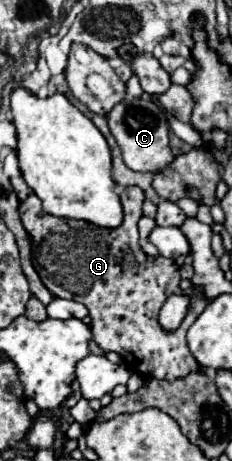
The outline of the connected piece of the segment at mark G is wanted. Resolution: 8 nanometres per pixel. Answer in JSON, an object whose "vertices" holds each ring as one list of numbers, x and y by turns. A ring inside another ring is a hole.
{"vertices":[[126,187,124,193,120,195,122,203,126,203,124,209,124,221,116,229,102,229,90,223,82,221,66,221,66,219,42,219,50,217,42,213,40,201,30,197,32,201,24,201,20,205,22,209,22,223,28,223,28,233,32,237,32,249,34,249,34,267,42,279,42,283,48,287,48,291,54,297,64,297,64,299,74,299,80,301,88,307,90,317,92,317,92,333,94,341,102,347,102,351,116,351,120,353,128,363,132,363,130,369,132,373,138,373,142,377,158,377,158,379,180,379,186,377,192,371,198,371,198,363,188,351,186,345,186,331,192,327,192,323,198,319,198,315,206,307,206,299,198,295,196,301,196,311,188,311,184,323,180,329,174,333,166,333,160,323,158,323,158,313,162,303,166,301,168,295,180,293,180,267,176,265,174,259,164,259,162,255,150,257,142,251,138,243,138,221,142,217,142,205,144,205,144,193,138,187],[34,223,50,223,48,227,32,227]]}

